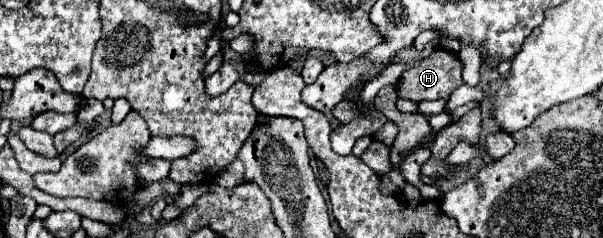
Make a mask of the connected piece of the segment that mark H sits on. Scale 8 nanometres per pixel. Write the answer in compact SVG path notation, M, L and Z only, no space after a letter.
M415 46L403 48L399 54L393 56L391 64L407 64L409 68L399 76L397 82L393 82L399 98L407 98L413 102L421 102L421 100L447 100L449 94L459 88L463 84L463 64L459 60L459 56L455 52L443 50L443 48L435 48L427 58L419 58L421 52Z

